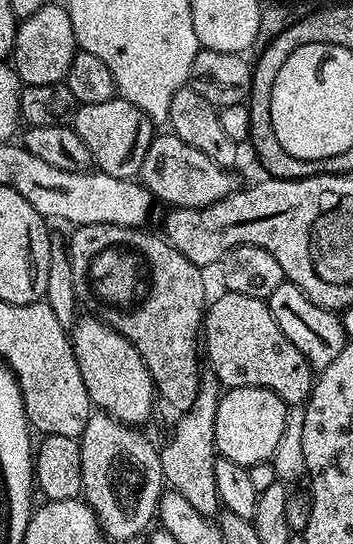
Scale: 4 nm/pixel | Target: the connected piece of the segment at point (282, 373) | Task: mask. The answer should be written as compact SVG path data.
M221 291L217 298L208 302L203 318L203 357L208 368L217 376L218 382L225 389L239 387L263 387L275 391L286 406L300 405L309 400L309 392L313 390L315 370L303 359L299 347L279 331L279 323L275 323L275 315L271 315L268 300Z

